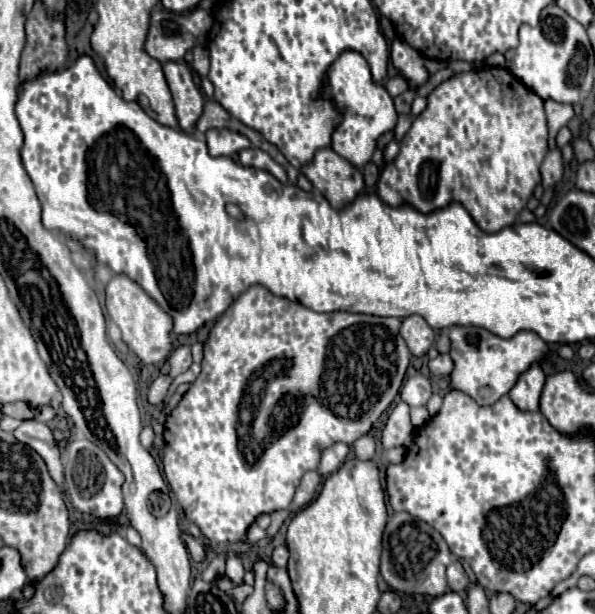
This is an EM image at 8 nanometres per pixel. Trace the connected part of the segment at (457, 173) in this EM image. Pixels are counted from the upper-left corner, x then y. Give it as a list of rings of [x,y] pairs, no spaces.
[[[482,67],[482,69],[472,69],[472,71],[456,73],[454,77],[442,81],[428,95],[426,109],[412,121],[412,127],[408,129],[408,133],[400,141],[400,153],[398,153],[398,157],[382,169],[380,181],[378,181],[378,195],[390,207],[398,207],[402,203],[408,203],[408,205],[416,207],[422,213],[432,213],[432,211],[436,211],[440,207],[446,207],[452,201],[460,201],[464,205],[464,209],[470,213],[470,217],[474,219],[474,223],[484,233],[496,233],[496,231],[504,229],[504,227],[508,227],[508,225],[514,225],[516,219],[518,219],[518,213],[526,207],[526,203],[528,203],[534,187],[540,183],[540,165],[542,165],[542,159],[544,159],[546,151],[548,151],[548,121],[546,121],[546,113],[544,113],[544,99],[540,99],[532,89],[528,89],[522,81],[518,81],[504,67]]]

